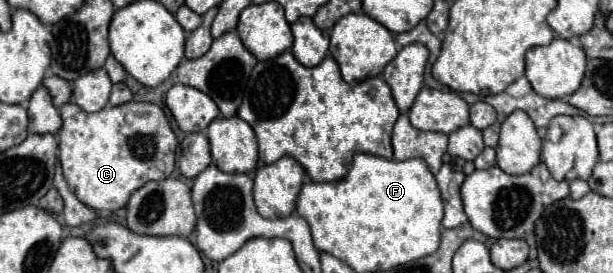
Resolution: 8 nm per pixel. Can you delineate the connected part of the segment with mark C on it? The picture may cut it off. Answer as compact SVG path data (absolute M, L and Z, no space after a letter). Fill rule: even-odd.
M130 101L130 103L118 105L118 107L104 107L104 109L96 111L96 113L86 113L86 111L82 111L78 105L66 103L64 107L60 107L60 115L62 115L64 125L62 125L62 129L58 131L58 141L60 141L60 163L62 163L62 169L64 169L64 177L66 177L66 181L68 181L70 191L72 191L84 205L88 205L88 207L92 207L92 209L96 209L96 211L102 211L102 209L104 209L104 211L118 211L118 209L126 207L132 191L140 189L140 187L142 187L144 183L148 183L148 181L166 179L166 177L170 177L170 173L174 171L174 159L176 159L178 139L176 139L172 127L170 127L170 123L168 123L164 111L162 111L158 105L154 105L154 103L136 103L136 101Z

